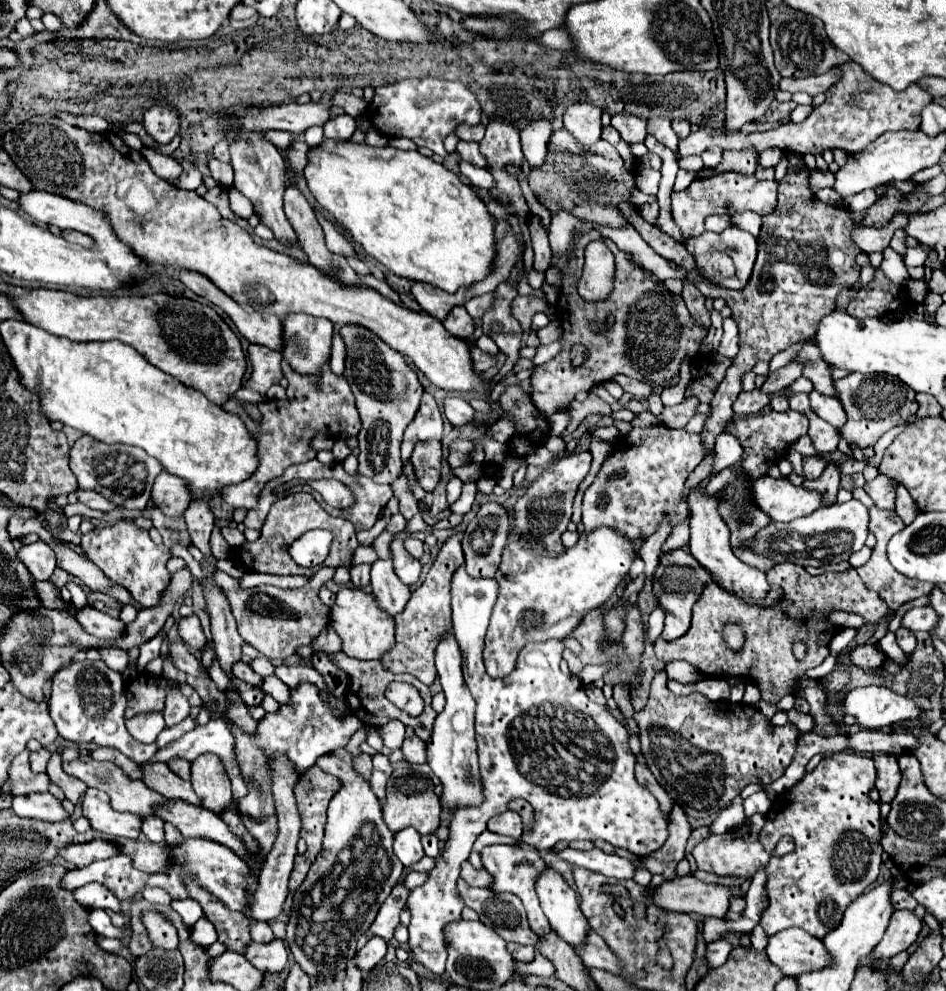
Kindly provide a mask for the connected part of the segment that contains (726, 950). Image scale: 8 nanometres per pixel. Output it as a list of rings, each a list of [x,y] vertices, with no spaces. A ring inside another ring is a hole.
[[[728,939],[712,941],[706,949],[706,961],[710,961],[710,967],[720,967],[728,959],[730,951],[732,951],[732,943]]]

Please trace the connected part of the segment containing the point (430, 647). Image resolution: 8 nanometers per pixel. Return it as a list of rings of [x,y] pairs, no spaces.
[[[462,533],[452,535],[440,549],[432,569],[426,575],[424,585],[420,585],[416,591],[412,591],[412,597],[406,605],[406,609],[396,619],[396,645],[382,655],[382,665],[390,673],[410,673],[418,677],[424,685],[432,685],[436,679],[434,669],[434,649],[438,645],[438,637],[446,629],[452,627],[450,621],[450,577],[454,575],[454,569],[462,565]]]

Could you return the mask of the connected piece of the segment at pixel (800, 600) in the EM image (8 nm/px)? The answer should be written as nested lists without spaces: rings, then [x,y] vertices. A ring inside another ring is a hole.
[[[790,561],[786,563],[780,563],[776,565],[776,573],[782,573],[782,591],[784,591],[784,597],[770,605],[770,607],[758,607],[758,605],[752,605],[752,603],[746,603],[746,601],[738,601],[738,597],[730,597],[730,593],[722,593],[722,589],[718,589],[714,583],[706,583],[704,585],[704,591],[702,595],[698,597],[698,601],[694,603],[694,609],[692,609],[692,627],[690,631],[680,637],[678,641],[664,641],[664,639],[658,639],[656,645],[654,645],[654,651],[656,651],[656,657],[664,663],[668,661],[676,661],[676,659],[682,659],[682,661],[688,661],[692,663],[696,669],[702,669],[706,675],[710,677],[732,677],[732,675],[750,675],[752,679],[756,679],[762,687],[762,697],[766,701],[778,701],[782,699],[784,695],[788,693],[794,693],[794,689],[798,687],[798,681],[804,679],[804,671],[808,667],[818,667],[830,653],[828,645],[832,641],[832,637],[838,633],[840,627],[836,625],[830,625],[826,621],[826,617],[834,611],[846,611],[846,613],[858,613],[864,617],[864,625],[870,627],[870,625],[876,625],[886,613],[888,613],[888,605],[882,601],[882,597],[878,593],[874,593],[872,589],[868,589],[864,585],[864,581],[858,577],[856,569],[848,569],[844,573],[824,573],[824,575],[818,575],[818,577],[812,577],[806,573],[804,567],[800,565],[794,565]],[[726,621],[738,621],[744,629],[746,629],[746,645],[742,649],[742,653],[730,653],[730,649],[724,647],[724,641],[722,641],[722,625]],[[802,639],[808,647],[808,655],[804,661],[798,661],[794,655],[792,655],[792,643],[790,641],[798,641]]]

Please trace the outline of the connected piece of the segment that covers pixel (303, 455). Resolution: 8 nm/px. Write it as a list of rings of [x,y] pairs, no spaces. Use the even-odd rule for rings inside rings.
[[[282,359],[281,367],[284,377],[289,381],[286,389],[289,399],[266,399],[266,401],[258,403],[258,411],[262,415],[260,423],[248,415],[244,401],[240,401],[240,399],[230,399],[224,405],[226,411],[240,413],[244,417],[246,427],[258,441],[258,457],[260,457],[260,467],[254,473],[254,477],[248,477],[246,481],[242,481],[238,485],[230,485],[222,491],[222,499],[232,509],[248,509],[248,511],[254,509],[258,503],[258,495],[266,487],[268,481],[280,477],[294,463],[314,459],[316,451],[310,447],[310,443],[318,433],[326,433],[330,437],[344,433],[344,435],[352,437],[352,435],[358,435],[358,431],[362,429],[362,421],[356,411],[354,395],[350,391],[350,385],[346,383],[344,375],[332,373],[330,365],[324,365],[320,369],[318,377],[302,375],[302,373],[294,371],[286,359]],[[304,429],[306,429],[306,439],[304,439]]]

